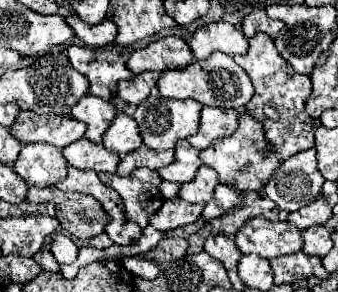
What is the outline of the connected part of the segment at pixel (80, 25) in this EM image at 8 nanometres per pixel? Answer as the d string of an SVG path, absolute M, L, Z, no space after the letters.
M68 16L66 18L66 24L74 30L74 34L88 46L94 46L94 48L100 48L100 46L106 46L110 42L114 42L116 38L116 24L112 20L102 20L100 24L86 24L82 22L78 16Z

